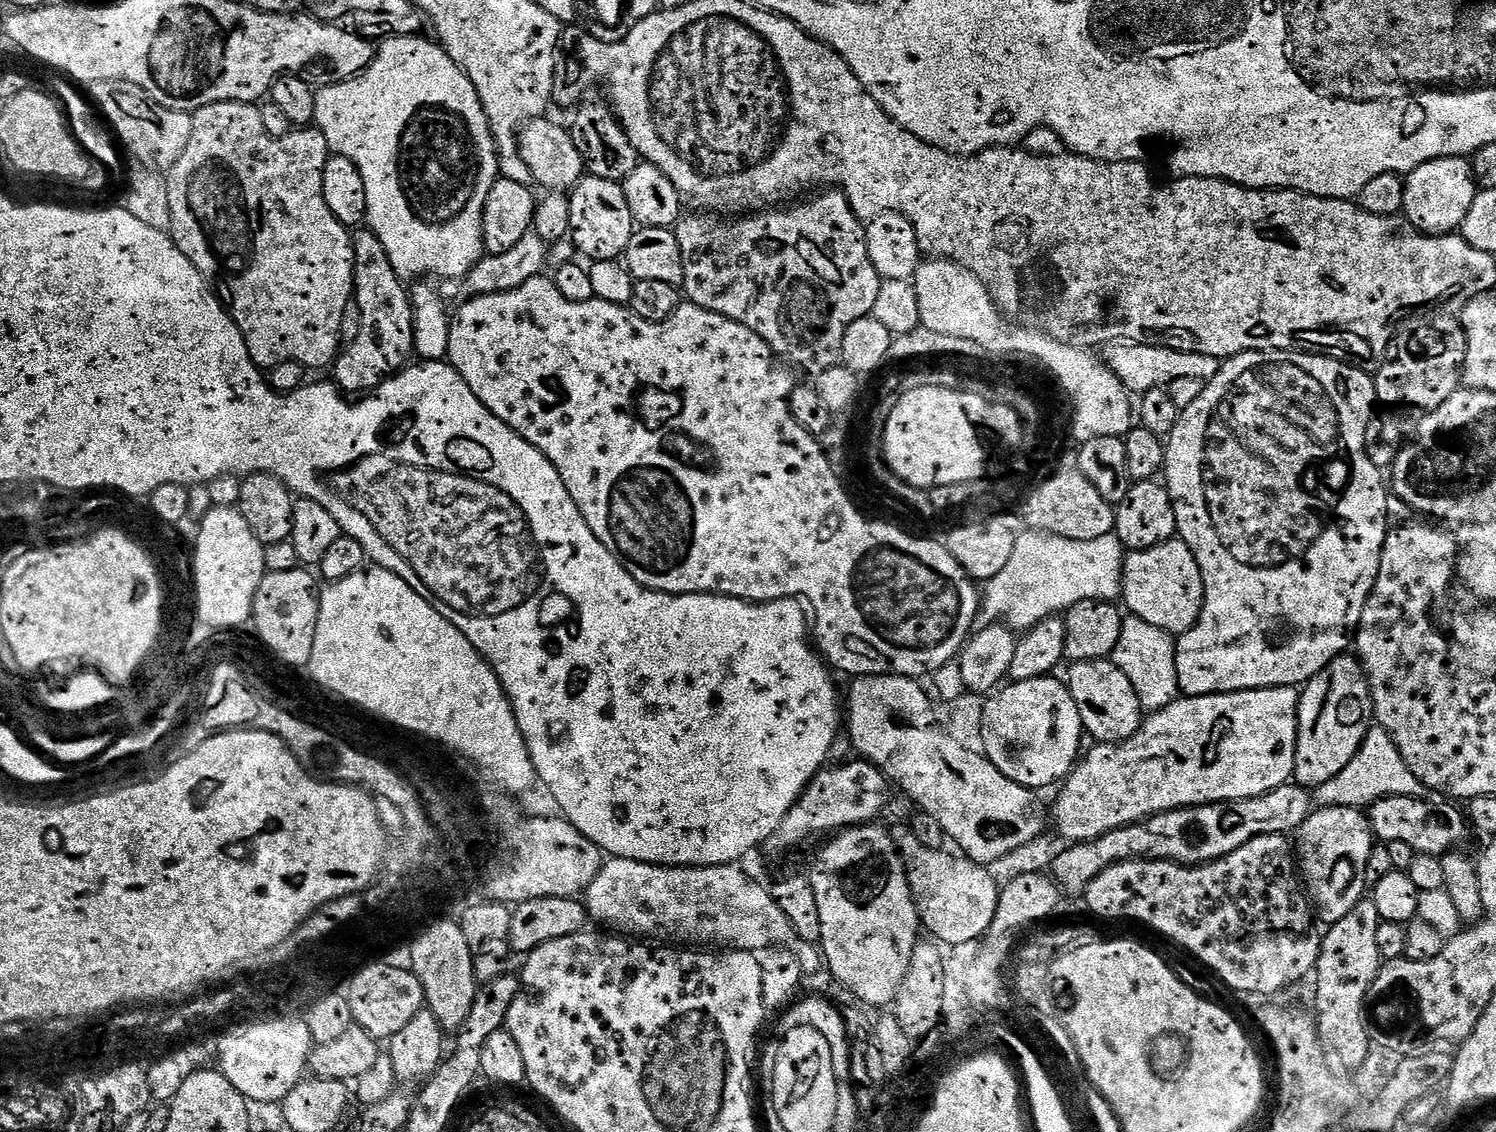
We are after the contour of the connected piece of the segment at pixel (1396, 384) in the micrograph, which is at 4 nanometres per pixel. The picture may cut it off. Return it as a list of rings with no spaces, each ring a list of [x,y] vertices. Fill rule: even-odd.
[[[1432,310],[1427,314],[1409,316],[1403,324],[1399,325],[1386,359],[1377,367],[1381,368],[1374,372],[1376,399],[1381,405],[1405,404],[1408,408],[1431,410],[1442,406],[1442,402],[1446,402],[1446,398],[1450,398],[1454,393],[1460,391],[1464,379],[1468,339],[1459,319],[1455,315],[1447,316],[1444,312],[1447,311]]]

